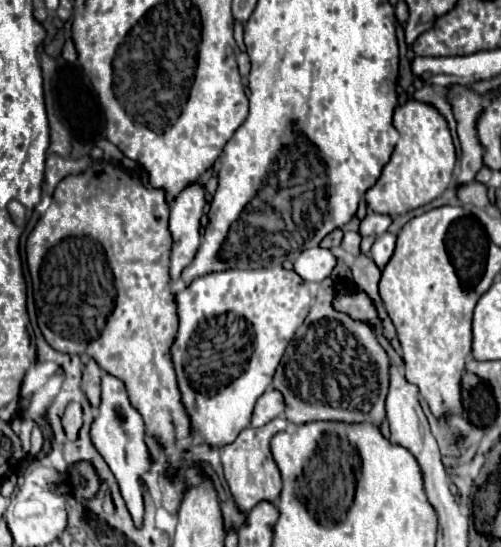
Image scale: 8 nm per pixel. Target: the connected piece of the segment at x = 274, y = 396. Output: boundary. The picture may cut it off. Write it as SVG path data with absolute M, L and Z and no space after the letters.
M267 390L259 402L255 404L255 410L253 410L253 418L251 418L251 426L253 428L259 428L259 426L265 426L267 422L271 422L273 418L281 416L283 414L283 396L277 392L277 390Z

